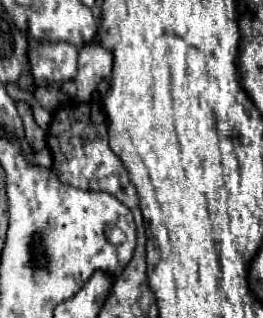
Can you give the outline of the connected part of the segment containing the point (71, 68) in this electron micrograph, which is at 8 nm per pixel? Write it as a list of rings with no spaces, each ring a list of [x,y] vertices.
[[[41,41],[29,51],[29,63],[37,85],[67,83],[77,77],[77,47],[65,41]]]

